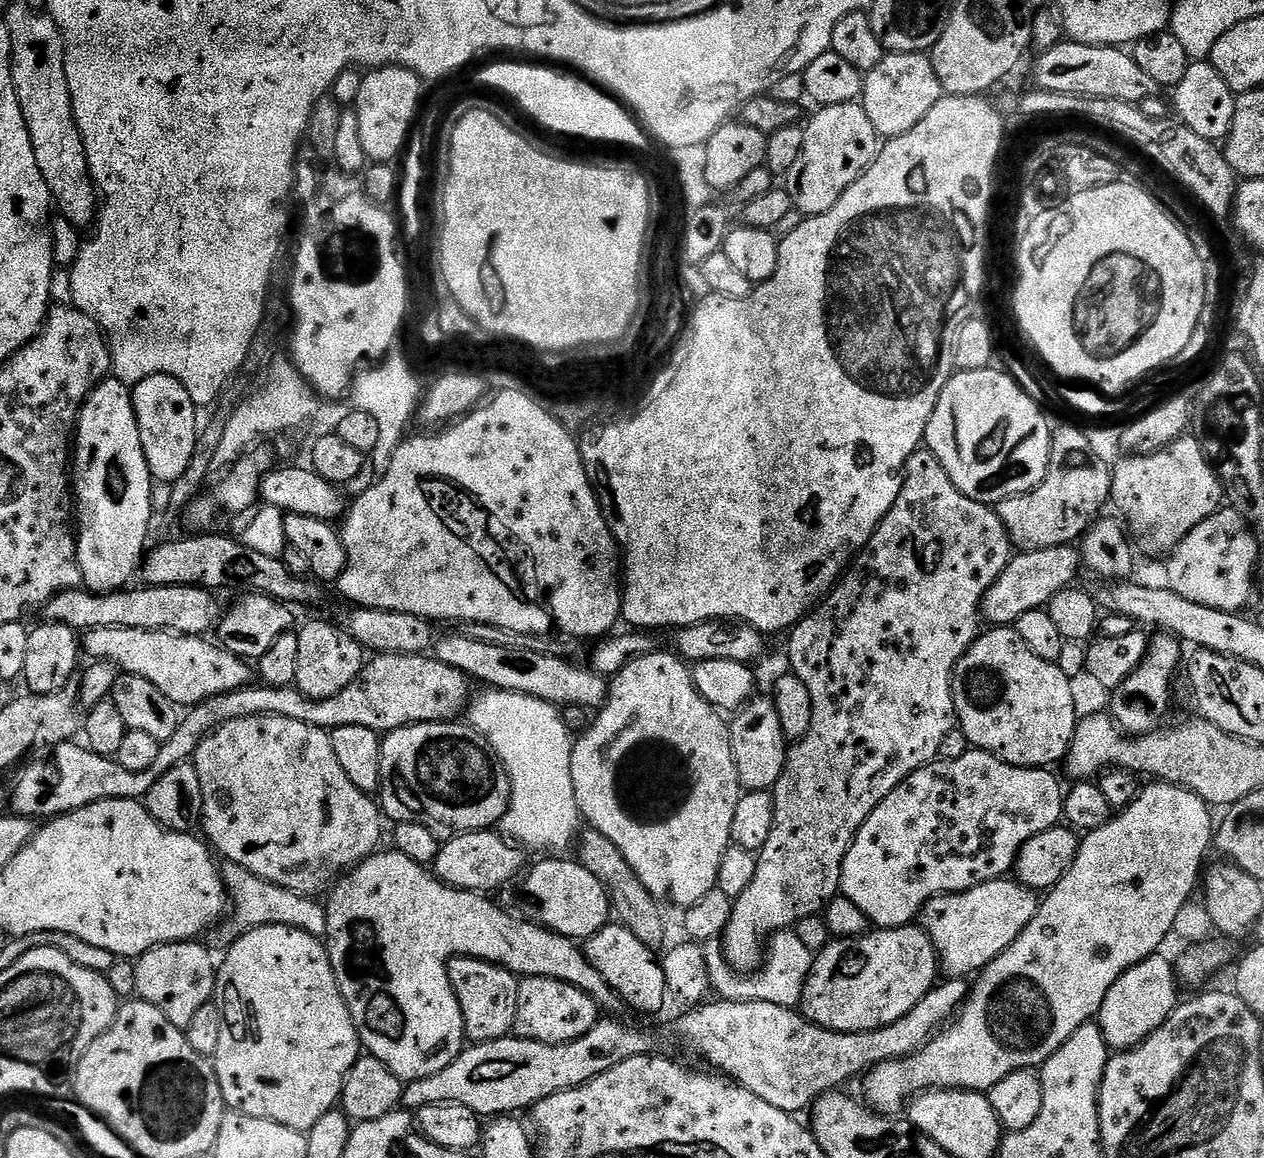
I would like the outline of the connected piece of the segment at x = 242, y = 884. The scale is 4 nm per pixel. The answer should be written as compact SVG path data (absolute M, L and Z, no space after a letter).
M225 863L222 875L224 886L228 890L230 915L214 932L221 946L233 944L236 939L245 936L252 928L261 928L267 924L285 924L311 936L327 937L328 910L319 899L303 896L294 890L286 890L274 882L266 882L258 878L258 874L250 874L250 870L237 864Z

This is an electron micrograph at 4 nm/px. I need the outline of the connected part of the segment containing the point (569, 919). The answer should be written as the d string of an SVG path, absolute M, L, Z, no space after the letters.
M540 858L533 868L531 865L527 869L516 892L516 904L520 907L518 912L523 919L557 932L567 940L583 942L609 924L613 915L612 901L608 899L604 884L598 882L598 878L594 878L579 859L560 859L564 858Z

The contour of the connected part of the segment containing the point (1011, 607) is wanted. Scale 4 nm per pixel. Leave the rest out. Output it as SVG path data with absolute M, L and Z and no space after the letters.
M1072 544L1013 555L994 586L986 590L984 600L980 603L983 619L992 626L1015 625L1016 620L1026 614L1026 610L1044 608L1050 598L1054 598L1054 594L1073 587L1079 572L1082 572L1082 561L1079 551Z

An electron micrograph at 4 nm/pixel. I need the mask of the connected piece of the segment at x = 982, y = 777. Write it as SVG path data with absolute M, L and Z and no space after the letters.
M970 750L966 754L962 754L962 758L953 760L937 759L926 765L925 768L919 768L917 772L907 776L894 791L886 794L886 798L872 811L870 818L866 818L866 822L858 830L856 837L852 839L842 866L840 892L850 902L854 902L854 906L867 918L869 925L876 928L904 928L919 917L926 902L930 902L938 895L945 892L965 892L974 886L982 886L982 882L1007 877L1016 867L1016 859L1022 846L1026 846L1026 842L1030 842L1030 838L1057 827L1061 823L1064 814L1065 789L1060 788L1054 773L1055 771L1047 768L1019 768L994 758L988 752L979 750Z

